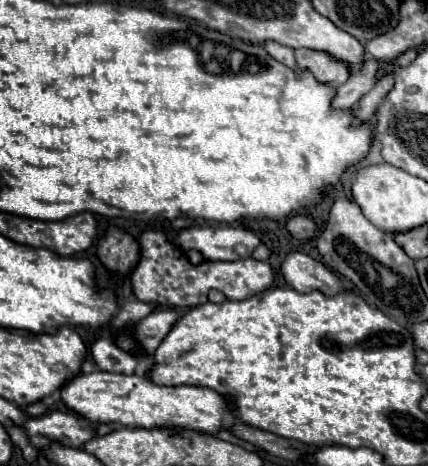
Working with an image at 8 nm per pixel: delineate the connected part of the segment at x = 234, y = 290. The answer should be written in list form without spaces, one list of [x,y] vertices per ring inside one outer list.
[[[146,230],[140,244],[142,256],[131,275],[133,291],[140,302],[156,302],[172,308],[192,308],[208,302],[208,290],[212,288],[224,292],[228,300],[244,300],[252,298],[252,294],[264,292],[274,280],[270,264],[254,258],[234,262],[202,262],[194,266],[176,244],[172,244],[162,232],[156,230]]]

